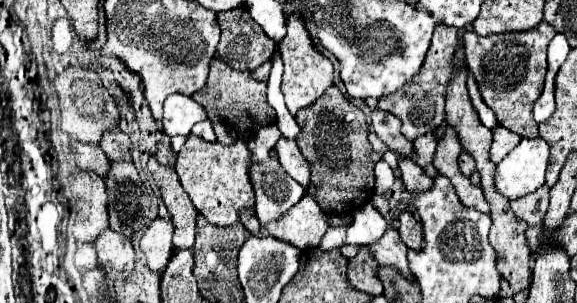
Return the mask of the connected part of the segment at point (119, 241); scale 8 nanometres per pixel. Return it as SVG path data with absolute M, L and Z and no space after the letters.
M104 230L96 242L98 264L110 280L126 280L134 272L136 254L126 236L120 236L114 230Z

